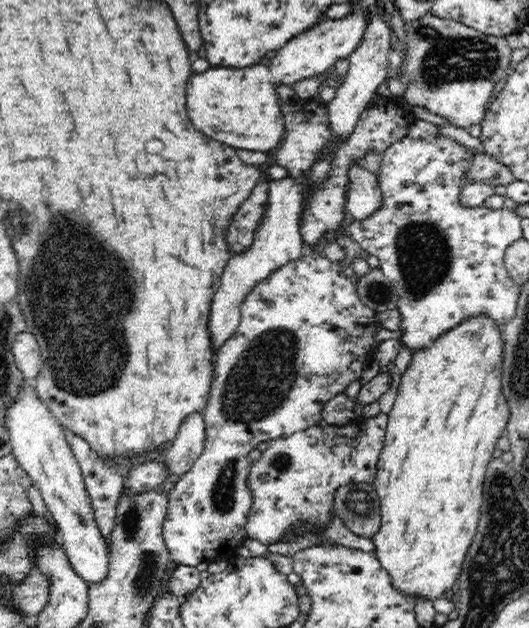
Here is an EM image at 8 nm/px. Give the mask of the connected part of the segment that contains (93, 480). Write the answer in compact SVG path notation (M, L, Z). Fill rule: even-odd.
M62 426L62 429L65 434L65 439L71 448L71 453L75 456L83 472L83 483L85 484L85 489L87 489L87 496L91 499L91 507L93 507L93 513L95 513L95 523L97 523L97 527L101 530L101 535L103 535L103 541L105 541L105 545L107 545L107 552L109 552L110 558L110 552L112 551L112 532L114 524L116 523L116 506L122 494L126 477L98 459L97 455L93 454L89 442L87 442L85 438L81 438L79 434L75 434L73 430L69 430L69 428L65 428L65 426Z

